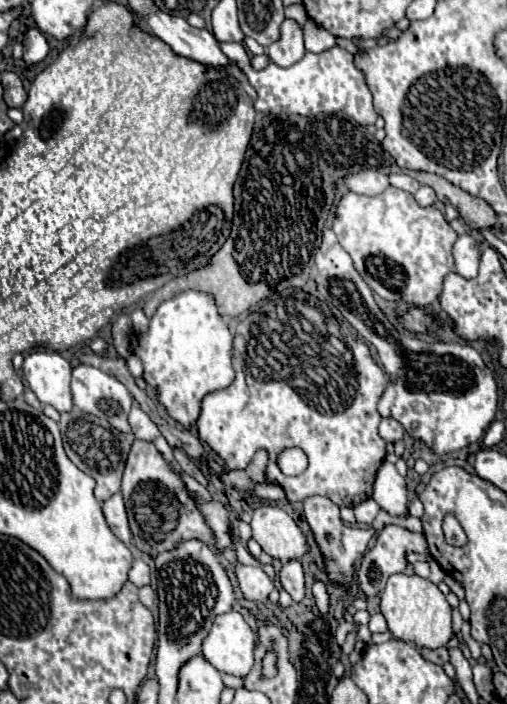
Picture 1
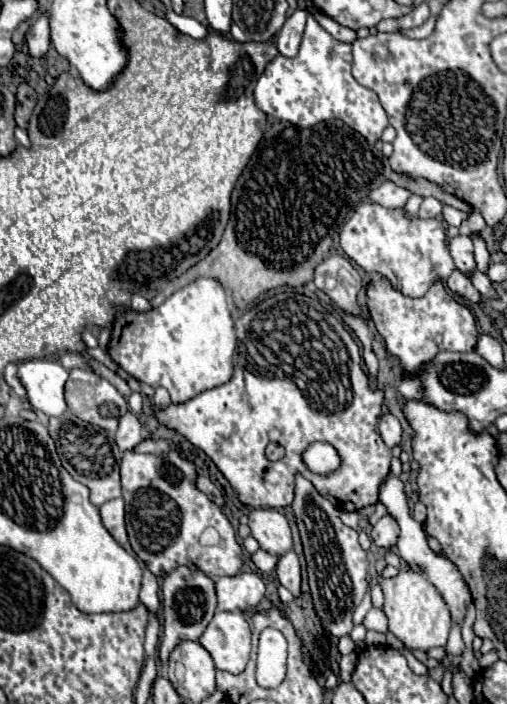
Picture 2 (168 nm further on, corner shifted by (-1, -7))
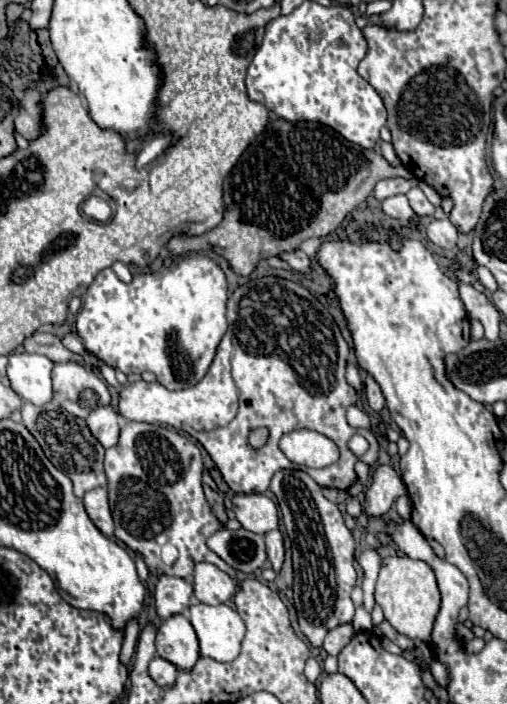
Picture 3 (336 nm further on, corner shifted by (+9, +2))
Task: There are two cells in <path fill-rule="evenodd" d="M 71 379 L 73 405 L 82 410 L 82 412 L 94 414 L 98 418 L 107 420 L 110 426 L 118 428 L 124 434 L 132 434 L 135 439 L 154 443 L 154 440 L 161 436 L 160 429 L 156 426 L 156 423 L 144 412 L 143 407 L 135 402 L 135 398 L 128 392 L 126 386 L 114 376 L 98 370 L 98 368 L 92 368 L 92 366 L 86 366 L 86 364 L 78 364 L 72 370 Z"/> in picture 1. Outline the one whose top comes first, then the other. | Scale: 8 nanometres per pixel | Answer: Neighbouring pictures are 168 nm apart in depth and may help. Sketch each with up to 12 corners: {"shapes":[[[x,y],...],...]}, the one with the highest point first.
{"shapes":[[[78,364],[73,405],[131,435],[135,398],[114,376]],[[137,402],[128,416],[135,439],[154,443],[160,429]]]}

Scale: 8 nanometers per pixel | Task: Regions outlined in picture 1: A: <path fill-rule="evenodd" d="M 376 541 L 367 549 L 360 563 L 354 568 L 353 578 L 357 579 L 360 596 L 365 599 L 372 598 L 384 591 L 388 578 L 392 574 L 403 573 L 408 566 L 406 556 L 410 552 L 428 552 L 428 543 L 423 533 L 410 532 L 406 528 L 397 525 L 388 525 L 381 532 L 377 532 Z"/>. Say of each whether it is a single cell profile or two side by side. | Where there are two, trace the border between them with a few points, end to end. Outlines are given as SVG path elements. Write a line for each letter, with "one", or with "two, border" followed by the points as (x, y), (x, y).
A: one

